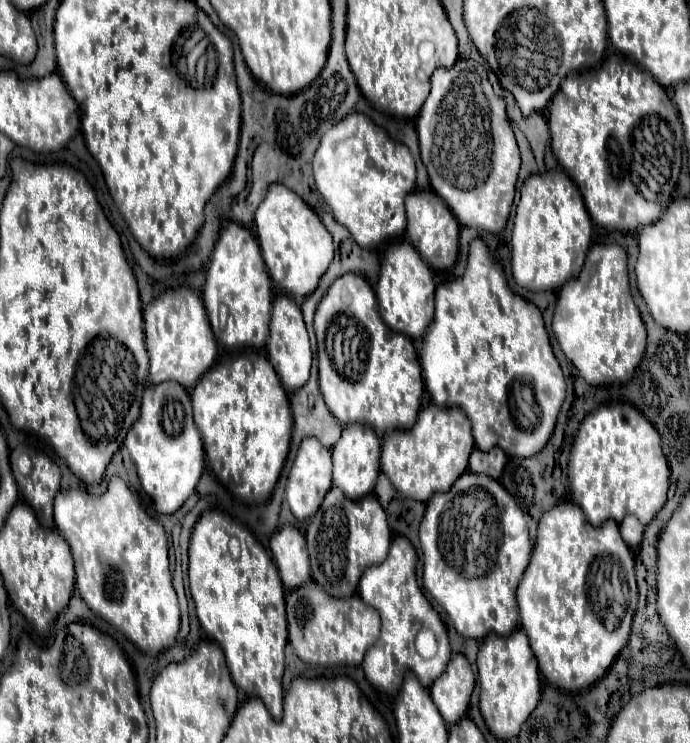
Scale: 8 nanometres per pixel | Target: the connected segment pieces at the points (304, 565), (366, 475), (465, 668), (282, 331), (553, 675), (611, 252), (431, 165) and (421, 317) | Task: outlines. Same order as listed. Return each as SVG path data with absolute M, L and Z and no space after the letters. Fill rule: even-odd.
M291 525L279 529L271 537L269 549L285 589L299 589L311 577L307 545L303 543L303 535L299 533L299 529Z
M361 423L347 425L331 453L333 453L333 487L341 489L349 499L363 499L365 495L373 493L379 477L381 442L371 427Z
M455 655L443 675L431 685L431 699L449 727L459 723L467 715L473 687L475 675L463 655Z
M281 295L275 299L273 305L273 317L271 317L271 335L267 343L267 353L269 353L269 363L273 365L275 373L281 379L281 385L287 393L297 391L309 381L309 369L311 369L311 347L309 347L309 335L303 323L301 307L287 295Z
M557 503L539 521L531 563L515 595L521 627L529 637L543 677L551 685L569 693L597 683L609 671L619 651L629 643L631 623L637 607L635 561L619 535L619 525L615 521L607 521L601 527L591 527L575 503ZM599 555L617 557L629 583L629 605L621 621L621 631L607 631L599 617L591 611L587 599L587 571L593 559Z
M593 245L587 253L587 263L579 279L571 279L567 287L561 287L557 297L557 307L553 315L551 329L559 341L559 347L569 363L575 365L579 375L589 385L611 385L631 381L637 365L643 359L645 351L645 327L639 315L639 309L633 303L629 277L627 277L627 253L621 245Z
M457 59L451 69L435 71L429 95L417 115L417 135L421 161L427 167L431 189L447 203L457 223L489 233L501 233L511 213L521 159L511 123L505 115L505 101L493 93L483 65L473 59Z
M407 241L395 243L383 253L375 297L379 303L381 319L391 331L397 331L409 339L425 337L425 331L435 315L435 281L427 263L415 255L415 247L411 247Z

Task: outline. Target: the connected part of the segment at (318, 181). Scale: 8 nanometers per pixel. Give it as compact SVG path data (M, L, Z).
M351 113L323 135L323 143L313 157L313 177L319 195L331 207L331 215L341 223L355 243L367 251L403 235L403 201L415 189L415 161L403 143L393 143L389 135L363 113Z

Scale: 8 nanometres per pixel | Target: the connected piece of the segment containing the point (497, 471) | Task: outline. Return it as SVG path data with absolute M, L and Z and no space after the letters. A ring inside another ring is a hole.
M493 447L487 453L475 449L469 459L469 471L477 473L477 475L487 475L487 477L499 479L505 463L507 463L507 457L503 455L503 451L499 451L499 447Z

